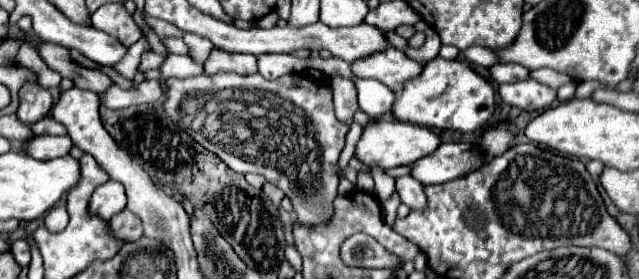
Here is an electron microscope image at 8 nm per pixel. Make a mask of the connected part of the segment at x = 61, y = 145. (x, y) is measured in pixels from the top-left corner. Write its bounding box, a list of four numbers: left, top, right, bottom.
[21,136,73,160]

